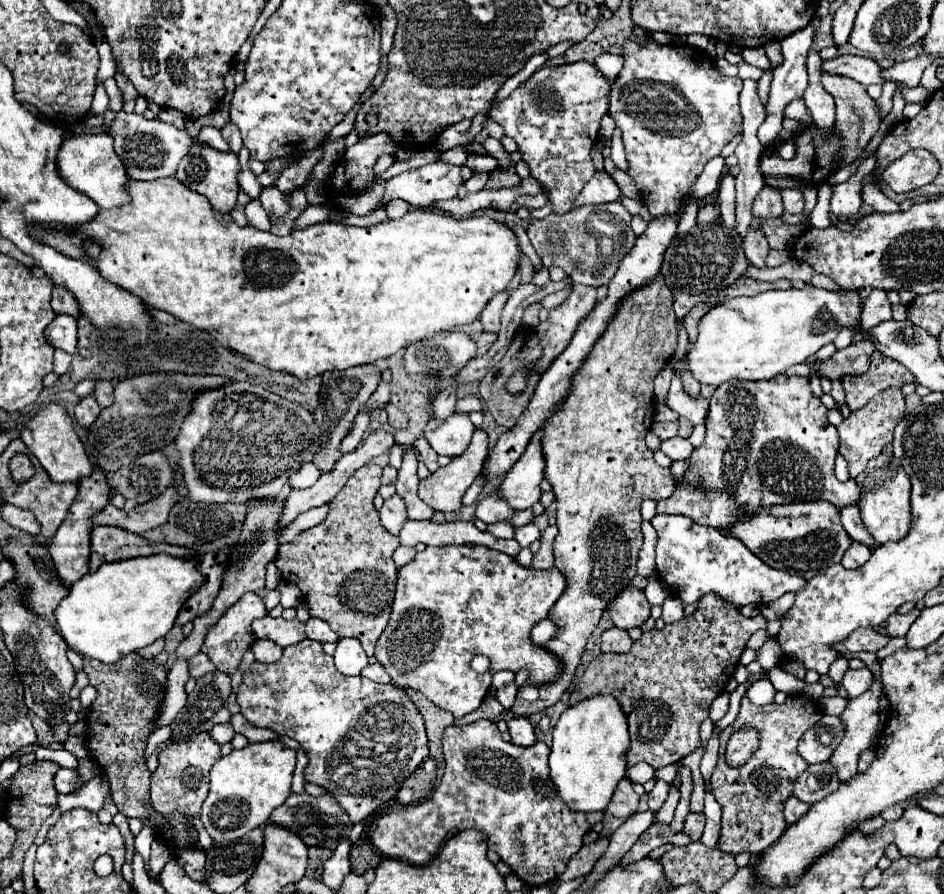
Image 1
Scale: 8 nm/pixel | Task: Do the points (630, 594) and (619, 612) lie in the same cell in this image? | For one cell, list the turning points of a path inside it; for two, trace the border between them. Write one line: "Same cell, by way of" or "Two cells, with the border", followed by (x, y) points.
Same cell, by way of (624, 603)

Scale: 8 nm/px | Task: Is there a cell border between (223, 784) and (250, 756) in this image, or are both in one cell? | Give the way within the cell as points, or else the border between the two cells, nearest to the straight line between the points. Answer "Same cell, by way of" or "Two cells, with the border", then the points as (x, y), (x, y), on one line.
Same cell, by way of (239, 773)

